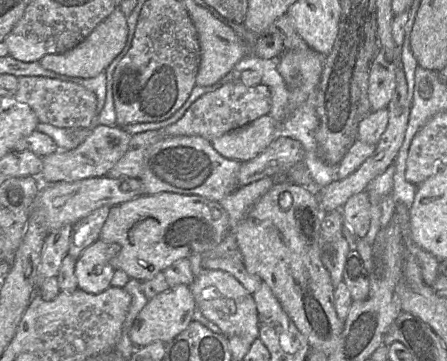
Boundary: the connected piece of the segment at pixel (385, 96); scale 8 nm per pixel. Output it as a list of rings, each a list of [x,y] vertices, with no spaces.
[[[379,50],[370,66],[368,99],[371,111],[387,108],[396,86],[398,62],[389,61]]]

